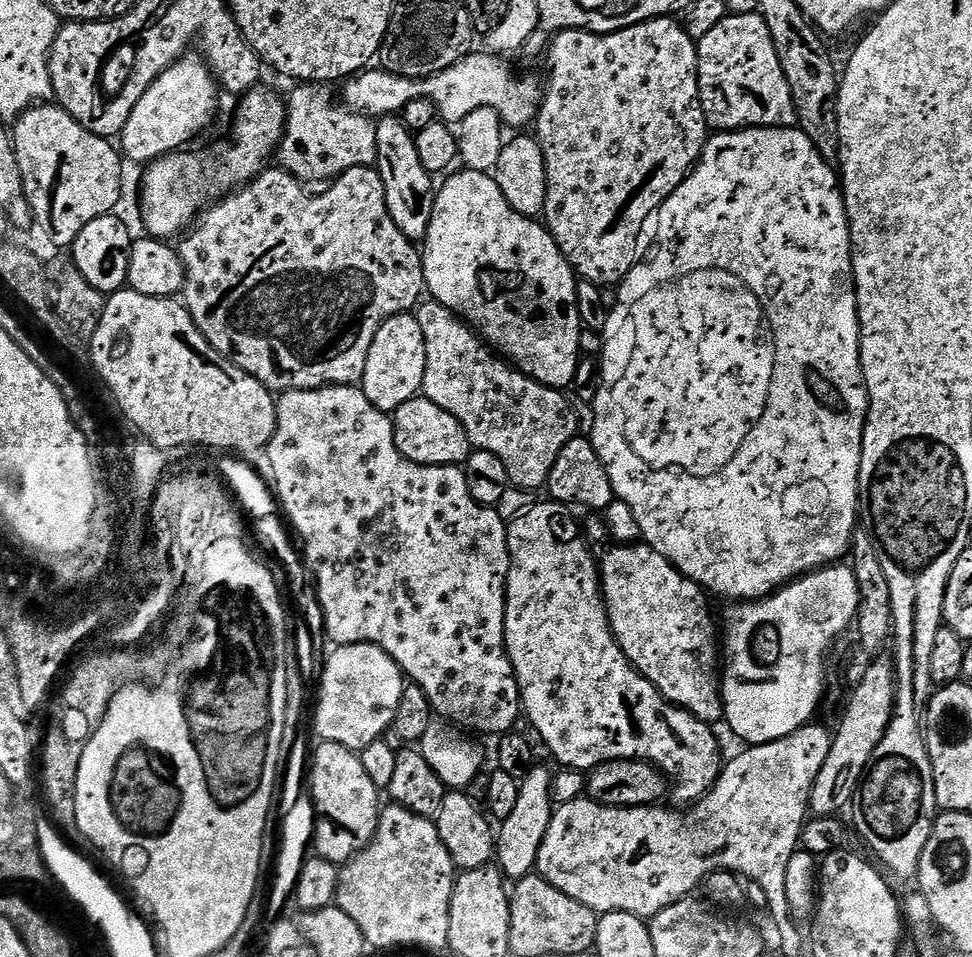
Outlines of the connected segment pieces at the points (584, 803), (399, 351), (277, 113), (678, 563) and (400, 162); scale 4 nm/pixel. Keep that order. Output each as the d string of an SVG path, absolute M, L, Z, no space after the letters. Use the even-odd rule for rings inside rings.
M809 722L794 734L769 744L745 747L745 752L738 753L721 767L716 785L687 810L671 812L665 806L611 808L587 798L559 805L553 811L546 838L538 850L535 871L562 890L562 894L570 894L570 898L582 902L582 906L590 906L597 914L629 912L641 918L656 916L672 903L691 897L711 872L730 872L762 886L768 903L767 915L772 915L771 923L792 936L794 921L786 902L786 870L790 858L797 855L800 831L810 816L810 794L818 770L826 763L826 754L830 754L833 737L829 729L827 732L816 723Z
M415 315L391 316L374 334L370 354L366 358L366 370L362 387L366 398L370 398L379 412L395 412L402 402L421 395L426 374L426 338L422 338L422 326L418 326Z
M257 86L253 88L252 91L243 93L241 100L244 101L241 102L240 109L236 112L236 125L232 128L232 141L230 141L229 144L222 145L217 152L188 152L192 150L169 152L168 155L161 156L159 160L152 161L151 164L147 165L147 167L143 169L144 181L140 184L140 220L144 223L144 228L148 231L145 233L147 233L149 237L168 242L173 239L171 236L177 235L176 237L179 237L181 234L187 233L189 229L191 229L192 225L196 223L201 213L213 207L215 201L227 196L229 192L247 184L248 181L254 179L255 176L259 176L260 173L264 171L269 161L273 159L276 149L280 147L280 139L284 136L284 121L286 119L285 101L281 99L281 97L279 100L274 93L267 92L267 90L264 89L264 86Z
M799 127L794 128L742 128L739 132L722 132L712 134L708 137L708 142L704 146L704 151L700 154L695 168L689 172L688 177L681 182L674 190L674 194L670 194L670 198L666 198L664 203L654 217L654 222L646 223L640 231L640 247L639 256L636 264L630 270L630 274L626 274L626 278L621 280L615 289L616 300L618 305L613 305L613 313L619 316L614 319L608 319L605 326L607 333L603 337L601 361L608 362L612 358L613 372L608 370L601 371L600 389L596 398L590 405L592 411L592 432L590 431L590 439L594 446L594 452L598 455L598 460L602 462L603 468L606 470L607 477L610 478L610 484L613 495L619 500L630 506L634 517L638 522L641 539L658 554L662 554L670 563L675 564L676 568L686 578L690 578L696 584L704 589L705 593L711 594L713 597L725 596L726 599L732 600L728 602L747 602L749 600L763 600L765 596L771 596L778 588L784 587L786 584L792 583L794 580L800 579L801 576L807 576L809 572L814 572L818 568L826 568L835 565L848 552L848 547L852 544L852 535L858 532L858 509L860 506L860 463L862 462L862 442L864 441L864 425L868 422L868 388L864 385L864 371L860 365L860 319L858 318L858 310L856 309L856 282L852 279L852 235L850 234L850 226L848 225L848 215L844 209L844 193L841 191L842 184L838 179L838 172L829 161L822 158L822 154L818 154L818 150L814 146L814 142L810 142L810 138L806 138L806 134L800 131ZM712 264L720 264L720 268L732 268L732 272L740 272L740 276L744 276L744 280L748 280L748 284L752 284L752 288L756 288L756 296L760 296L760 300L764 300L764 304L768 304L768 316L772 316L772 324L776 324L776 336L780 336L780 368L776 368L776 384L772 384L772 404L768 404L768 416L764 416L764 424L760 424L760 428L756 428L756 432L752 432L752 440L748 440L748 444L744 444L744 452L740 452L740 456L736 456L736 460L732 460L732 468L728 468L728 472L724 472L724 476L716 476L716 480L704 480L704 484L700 484L700 480L688 480L688 476L668 476L668 474L676 474L676 472L694 472L694 474L710 474L716 468L720 468L736 450L738 442L744 438L744 434L748 432L748 428L754 424L754 420L758 418L762 404L764 404L764 396L768 390L768 382L772 380L772 346L770 346L770 336L766 330L762 330L762 322L760 322L760 312L758 306L754 302L752 296L748 296L748 292L738 290L736 286L740 284L738 280L730 278L728 274L722 272L692 272L692 268L712 268ZM668 276L676 276L674 280L660 285L660 280L668 280ZM752 399L751 404L746 401Z
M399 115L381 116L375 121L376 126L376 173L382 178L386 190L386 206L394 226L406 234L413 242L422 242L428 237L430 218L434 214L434 202L437 189L432 188L433 173L422 166L416 153L416 138Z

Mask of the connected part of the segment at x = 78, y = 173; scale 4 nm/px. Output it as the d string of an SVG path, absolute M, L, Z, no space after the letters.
M41 102L21 112L11 125L10 135L35 227L48 232L58 247L71 249L74 238L94 218L117 211L125 165L111 139L86 130L67 110L52 102Z

